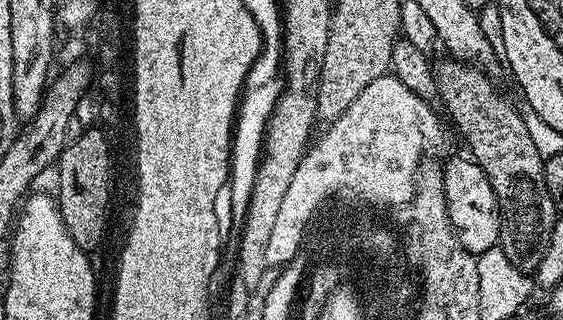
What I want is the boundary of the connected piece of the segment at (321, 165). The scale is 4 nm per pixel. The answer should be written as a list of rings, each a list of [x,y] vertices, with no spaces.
[[[395,74],[370,81],[354,97],[354,105],[342,117],[331,120],[328,132],[305,150],[294,177],[290,177],[290,189],[282,197],[276,222],[267,226],[270,241],[262,245],[263,262],[288,264],[298,253],[313,215],[336,195],[335,191],[357,191],[362,198],[376,199],[384,207],[403,208],[409,204],[416,193],[416,168],[425,158],[424,150],[438,146],[444,135],[432,108],[431,102],[412,93]]]

